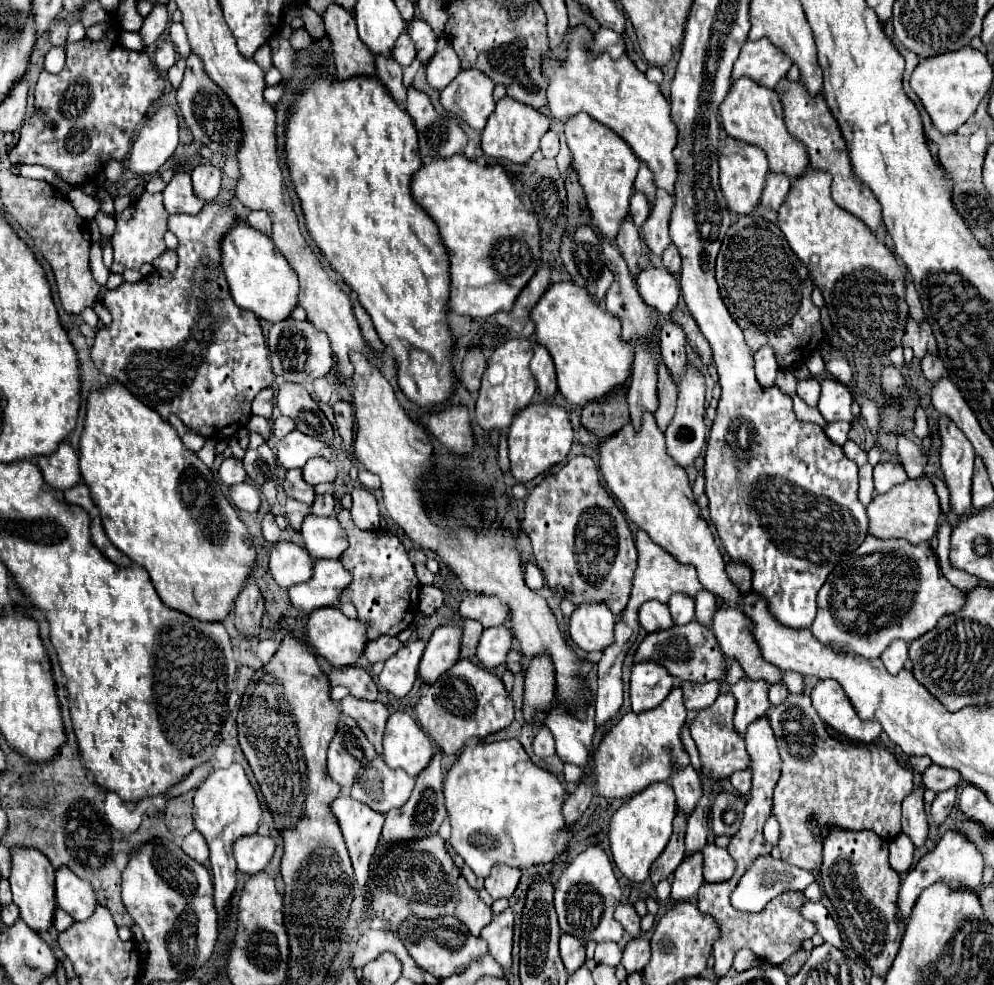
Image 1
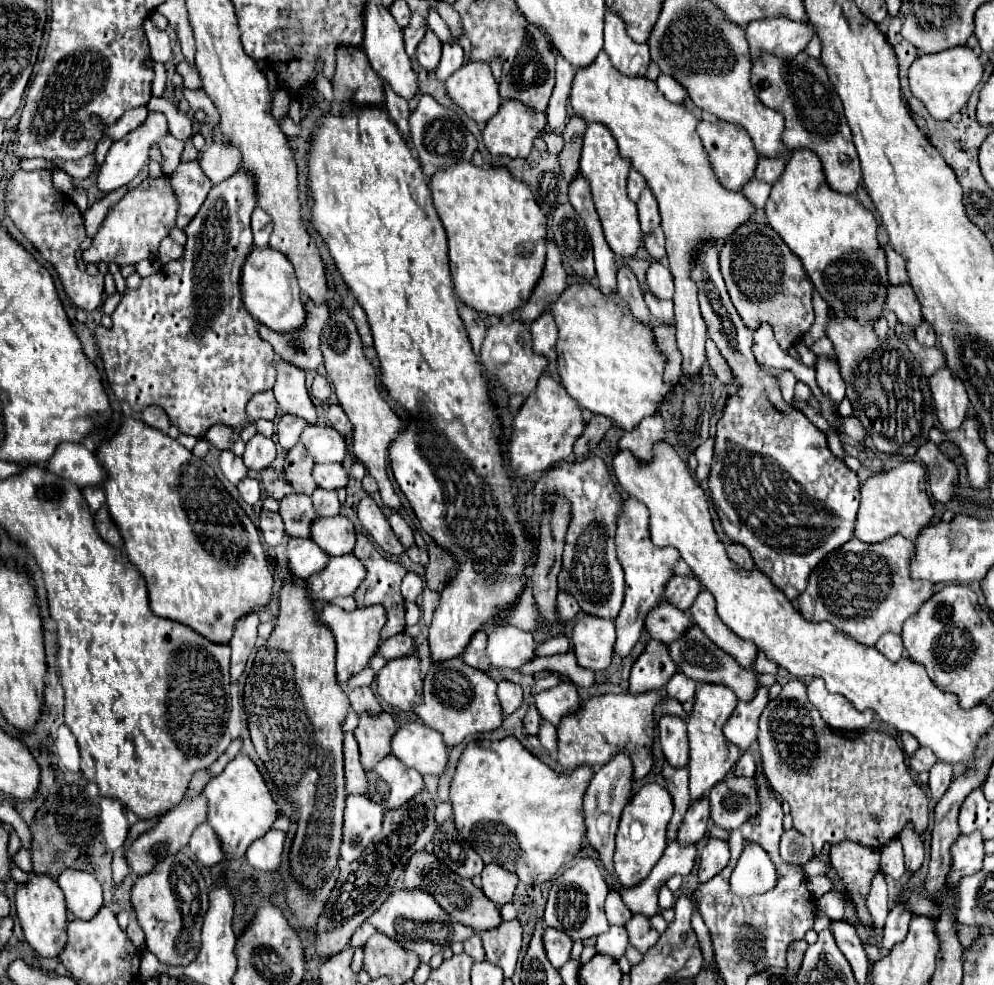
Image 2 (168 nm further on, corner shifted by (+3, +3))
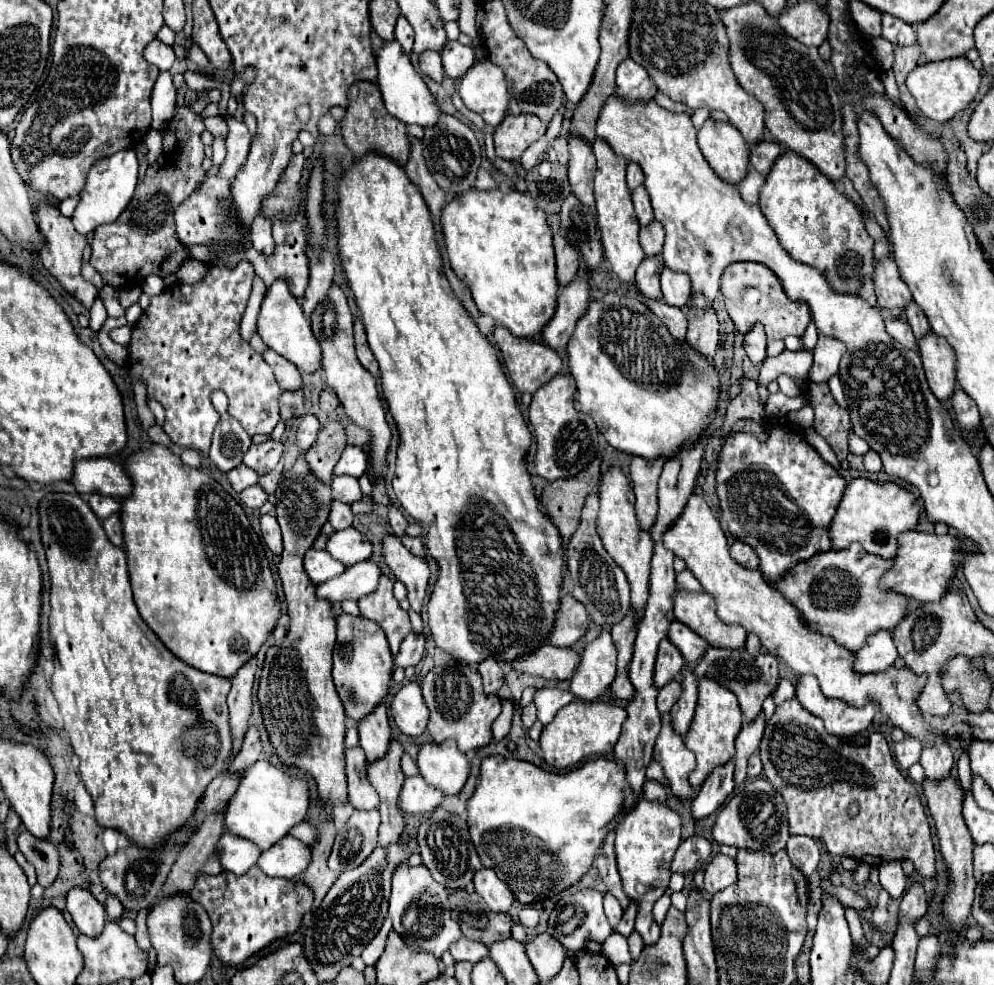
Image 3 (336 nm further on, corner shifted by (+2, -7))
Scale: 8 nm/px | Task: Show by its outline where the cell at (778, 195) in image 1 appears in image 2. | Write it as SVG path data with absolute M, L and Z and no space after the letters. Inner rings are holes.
M759 157L755 177L757 177L759 181L765 181L765 183L773 185L773 183L779 181L779 177L783 175L783 169L785 169L785 159L783 159L783 157L777 157L777 159Z

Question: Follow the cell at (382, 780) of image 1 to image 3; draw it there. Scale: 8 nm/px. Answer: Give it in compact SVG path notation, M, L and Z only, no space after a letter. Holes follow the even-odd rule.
M414 775L404 781L400 791L400 809L410 815L424 815L434 811L444 801L444 793L430 787L422 775Z

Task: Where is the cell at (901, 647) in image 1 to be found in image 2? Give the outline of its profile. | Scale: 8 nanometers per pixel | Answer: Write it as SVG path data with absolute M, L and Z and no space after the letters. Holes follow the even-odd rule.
M887 633L879 639L879 643L875 645L877 651L881 651L889 661L899 661L903 655L903 643L901 643L901 635L893 635Z

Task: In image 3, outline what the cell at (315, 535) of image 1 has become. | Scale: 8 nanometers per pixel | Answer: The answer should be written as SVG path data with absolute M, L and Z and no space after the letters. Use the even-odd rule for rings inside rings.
M348 527L344 531L336 531L330 541L328 541L328 553L342 561L346 567L370 559L372 555L372 543L368 541L366 535L362 535L358 529Z

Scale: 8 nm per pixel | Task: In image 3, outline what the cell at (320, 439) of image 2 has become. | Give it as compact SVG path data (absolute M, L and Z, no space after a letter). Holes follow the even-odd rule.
M348 445L334 469L334 475L352 475L362 477L368 471L368 451L364 447Z

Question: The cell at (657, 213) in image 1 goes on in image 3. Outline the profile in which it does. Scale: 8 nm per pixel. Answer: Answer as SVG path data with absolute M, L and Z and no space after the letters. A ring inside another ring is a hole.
M644 185L636 187L636 191L632 191L632 203L634 203L640 225L646 225L654 219L654 213L652 213L652 207L650 207L650 197L648 197L648 191L646 191Z

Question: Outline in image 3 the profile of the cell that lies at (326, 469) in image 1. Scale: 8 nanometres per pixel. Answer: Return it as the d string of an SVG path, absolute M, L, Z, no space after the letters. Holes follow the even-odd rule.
M338 475L332 479L330 487L332 487L332 497L342 503L350 505L350 503L356 503L362 499L362 489L360 489L360 483L356 477Z

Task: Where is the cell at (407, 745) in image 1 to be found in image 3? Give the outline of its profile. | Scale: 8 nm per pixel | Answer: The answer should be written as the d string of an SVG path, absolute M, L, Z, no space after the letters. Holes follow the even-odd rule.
M454 739L444 743L424 743L418 751L420 775L444 795L458 795L470 775L470 761Z

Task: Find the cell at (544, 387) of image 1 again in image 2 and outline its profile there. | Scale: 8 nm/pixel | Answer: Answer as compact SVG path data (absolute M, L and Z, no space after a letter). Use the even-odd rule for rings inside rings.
M545 311L537 321L533 321L531 335L533 335L533 351L537 355L543 355L551 365L555 365L555 361L557 361L557 353L555 353L557 327L555 327L553 315L549 311Z

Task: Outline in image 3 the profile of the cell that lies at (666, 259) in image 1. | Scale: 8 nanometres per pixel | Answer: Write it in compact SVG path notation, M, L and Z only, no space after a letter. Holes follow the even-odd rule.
M654 219L654 223L648 223L640 227L640 245L646 255L658 255L662 253L664 245L664 227Z

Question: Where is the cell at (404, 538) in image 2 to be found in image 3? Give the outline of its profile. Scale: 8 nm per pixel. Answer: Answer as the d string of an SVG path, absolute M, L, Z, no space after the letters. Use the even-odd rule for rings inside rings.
M392 503L388 505L388 523L390 523L390 527L392 527L392 531L394 531L396 537L402 537L404 531L406 531L406 525L408 525L406 517Z

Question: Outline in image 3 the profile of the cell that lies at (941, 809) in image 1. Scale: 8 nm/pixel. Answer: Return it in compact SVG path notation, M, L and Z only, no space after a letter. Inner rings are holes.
M938 743L936 747L924 745L922 747L922 757L920 757L920 765L924 767L926 775L930 779L942 779L952 771L952 749L948 747L948 743Z

